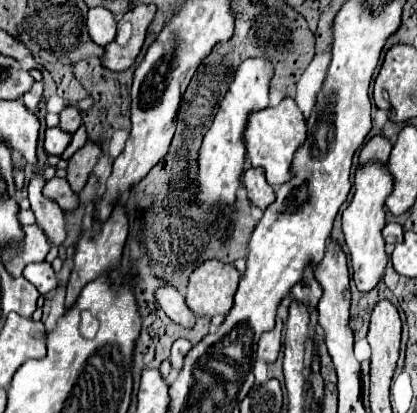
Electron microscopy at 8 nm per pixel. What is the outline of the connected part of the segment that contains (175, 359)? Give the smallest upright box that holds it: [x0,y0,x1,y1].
[169,339,193,371]

